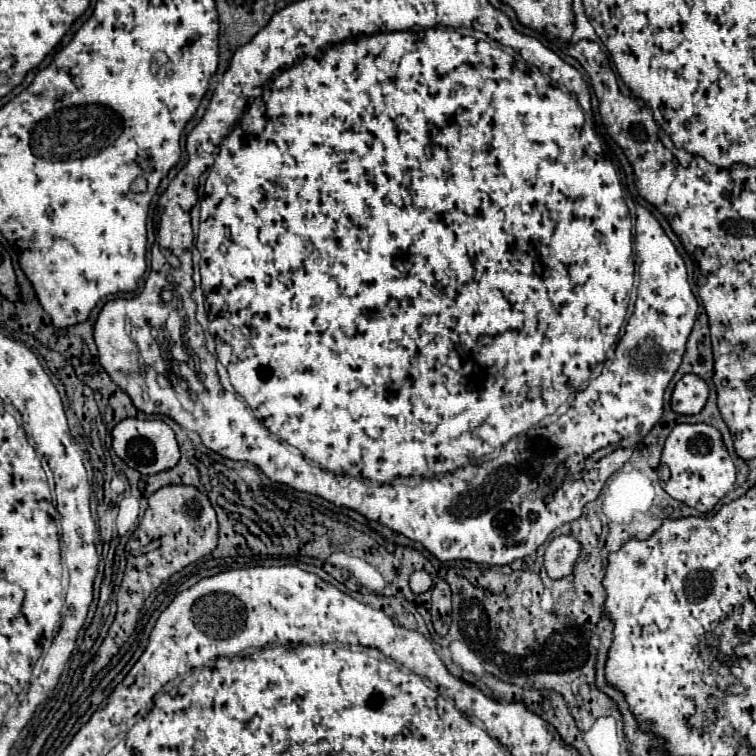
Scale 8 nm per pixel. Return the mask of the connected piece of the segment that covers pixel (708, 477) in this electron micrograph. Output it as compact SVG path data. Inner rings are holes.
M681 423L669 433L659 467L661 487L677 501L697 509L699 513L709 513L713 507L733 489L735 465L729 451L723 445L721 433L707 423Z

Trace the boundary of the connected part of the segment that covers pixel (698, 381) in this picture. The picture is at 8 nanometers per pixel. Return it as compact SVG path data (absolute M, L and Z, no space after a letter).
M685 375L673 389L671 407L681 415L697 415L709 397L709 387L699 375Z

